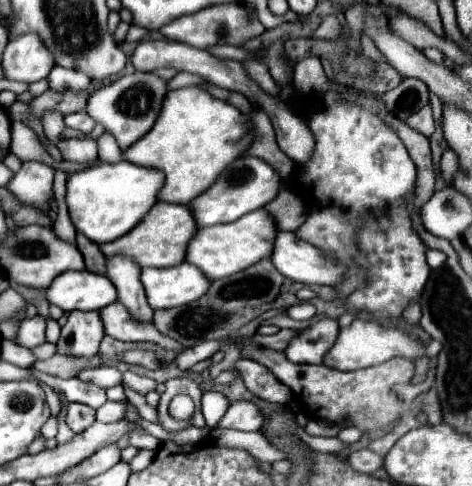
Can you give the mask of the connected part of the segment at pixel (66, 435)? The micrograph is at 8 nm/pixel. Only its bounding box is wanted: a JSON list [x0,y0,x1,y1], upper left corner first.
[56,409,75,444]

